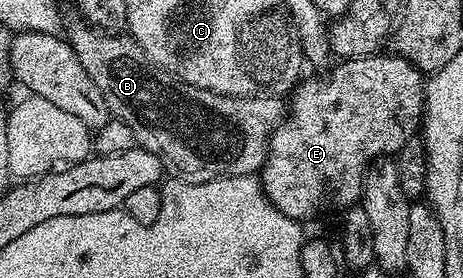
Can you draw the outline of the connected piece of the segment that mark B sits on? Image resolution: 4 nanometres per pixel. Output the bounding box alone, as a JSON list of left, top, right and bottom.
[66,23,286,185]

